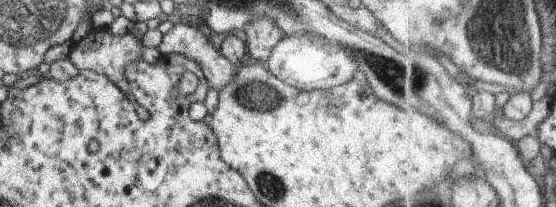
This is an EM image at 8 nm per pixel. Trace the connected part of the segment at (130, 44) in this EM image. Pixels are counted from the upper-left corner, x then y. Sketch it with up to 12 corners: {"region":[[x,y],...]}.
{"region":[[91,28],[66,58],[105,76],[128,100],[137,118],[149,114],[130,94],[127,63],[141,59],[130,32],[113,36]]}

